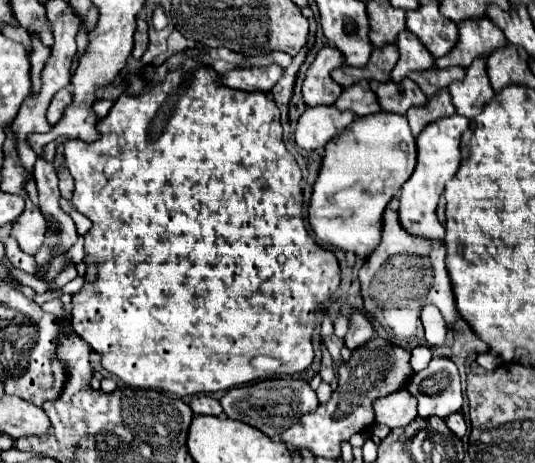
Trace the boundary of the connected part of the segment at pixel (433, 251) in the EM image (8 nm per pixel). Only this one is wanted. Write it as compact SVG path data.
M384 211L382 241L374 253L364 261L358 279L362 285L364 311L372 321L378 321L386 335L394 341L408 341L412 345L424 341L420 311L424 305L436 305L446 321L448 331L454 331L458 311L454 305L454 293L446 271L446 243L410 235L398 223L398 213Z

